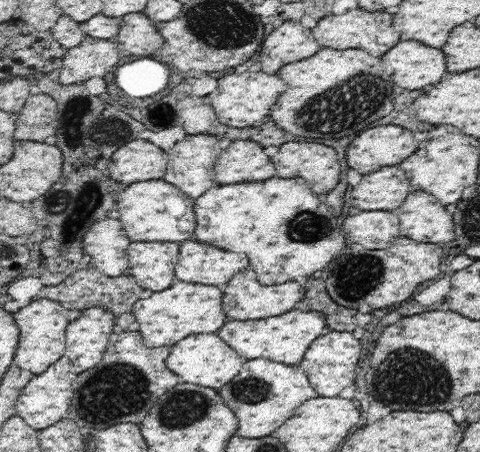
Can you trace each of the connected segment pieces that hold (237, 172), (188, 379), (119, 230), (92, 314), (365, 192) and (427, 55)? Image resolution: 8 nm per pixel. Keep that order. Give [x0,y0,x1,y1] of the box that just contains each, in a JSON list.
[[213,140,276,184],[166,334,246,391],[82,217,130,277],[64,307,114,377],[352,165,410,211],[381,40,446,91]]

